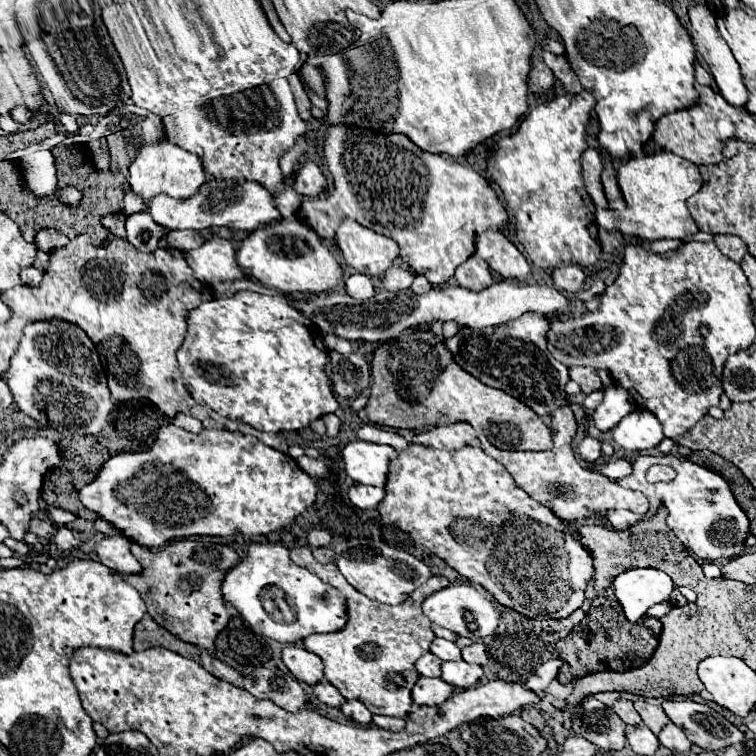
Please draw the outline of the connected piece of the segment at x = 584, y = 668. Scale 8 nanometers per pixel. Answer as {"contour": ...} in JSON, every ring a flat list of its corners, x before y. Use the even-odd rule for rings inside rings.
{"contour":[[597,597,593,599,585,619,581,621,581,627,583,633,587,633,587,637,583,637,577,631,571,631,565,639,561,639,555,645,559,657,565,661,559,669,561,683,571,683,573,679,597,671,629,671,645,665,657,649,659,639,653,635,653,629,661,629,661,621,655,617,643,617,631,623,627,621,621,605,613,597]]}

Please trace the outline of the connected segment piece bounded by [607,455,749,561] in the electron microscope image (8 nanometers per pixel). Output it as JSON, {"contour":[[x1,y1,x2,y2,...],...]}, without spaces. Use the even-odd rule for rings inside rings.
{"contour":[[639,455,633,461,633,473,629,477,619,479,619,485,629,487,629,489,637,489,637,491,645,491,645,497,649,499,651,507,645,515,637,515,631,511,609,511,607,521,615,529,627,529,627,527,635,525,637,521,653,517,661,507,665,507,667,509,667,527,699,559,707,559,707,561,731,559,731,557,743,553,745,539,749,535,749,519,747,519,745,511,737,505,737,501,729,489,729,483,721,475,689,461,687,457],[655,463,673,467,677,477,669,483,647,483,645,471],[711,489,717,489,717,493,711,495]]}

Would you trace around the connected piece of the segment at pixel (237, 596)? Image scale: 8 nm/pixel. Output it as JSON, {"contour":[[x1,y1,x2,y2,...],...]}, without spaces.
{"contour":[[251,545,247,559,227,573,221,589,223,597,257,633,279,643,297,643,313,633,339,631,347,621,343,595,317,575,295,565,283,545]]}

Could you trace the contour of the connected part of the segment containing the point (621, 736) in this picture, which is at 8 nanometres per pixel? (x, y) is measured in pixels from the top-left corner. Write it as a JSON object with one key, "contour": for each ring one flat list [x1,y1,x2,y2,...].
{"contour":[[593,695,575,705,571,727,601,751,617,751,625,747,625,723,611,707,603,705]]}

